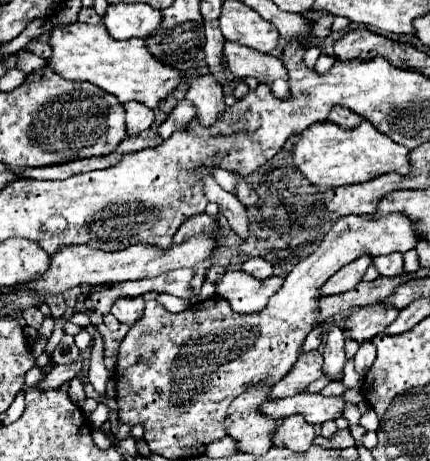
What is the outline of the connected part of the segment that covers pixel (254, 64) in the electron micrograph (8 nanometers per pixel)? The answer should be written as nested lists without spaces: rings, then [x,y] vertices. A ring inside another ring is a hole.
[[[230,41],[224,43],[224,61],[226,67],[238,79],[254,77],[258,83],[270,87],[274,97],[290,99],[288,89],[288,71],[284,63],[274,55],[262,55],[256,49],[246,49],[242,45],[234,45]]]

